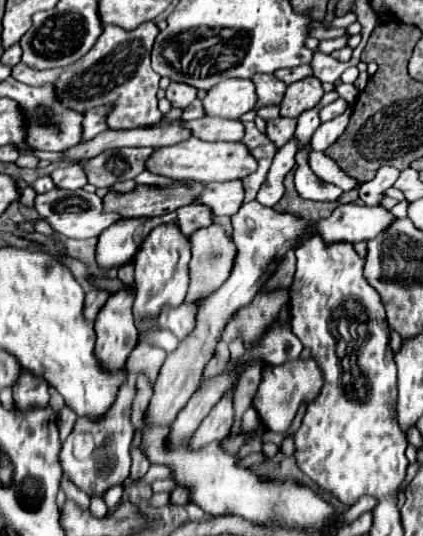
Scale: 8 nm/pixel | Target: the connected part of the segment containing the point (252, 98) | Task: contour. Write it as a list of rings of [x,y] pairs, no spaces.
[[[232,79],[220,81],[208,89],[204,103],[204,111],[210,117],[224,117],[224,119],[240,119],[246,111],[254,109],[256,105],[256,91],[250,79]]]

